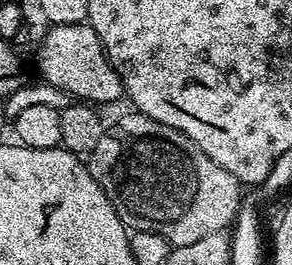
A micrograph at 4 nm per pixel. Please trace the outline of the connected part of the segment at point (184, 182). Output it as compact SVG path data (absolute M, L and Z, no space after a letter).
M139 113L131 114L122 116L117 123L109 122L104 128L102 137L98 140L98 145L94 145L94 149L86 156L88 172L92 174L94 181L100 183L100 188L106 193L110 205L114 205L114 209L125 227L132 231L158 233L162 237L166 237L166 241L173 247L194 245L194 241L202 241L202 237L210 237L210 233L218 233L231 228L236 214L240 212L242 202L242 196L240 196L242 184L234 177L234 173L226 173L226 169L222 169L222 165L218 165L218 161L210 161L210 157L206 157L206 153L202 153L202 149L198 149L198 145L194 145L194 141L190 141L190 137L186 137L178 129L170 129L170 125L162 125L162 121L154 121Z

